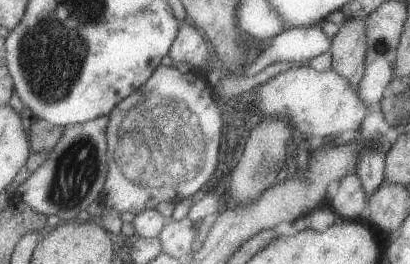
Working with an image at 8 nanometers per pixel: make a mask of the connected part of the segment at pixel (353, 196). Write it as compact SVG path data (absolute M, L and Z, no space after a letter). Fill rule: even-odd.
M346 173L340 180L338 191L332 198L330 206L344 219L358 219L360 212L366 208L368 196L362 188L357 174Z

